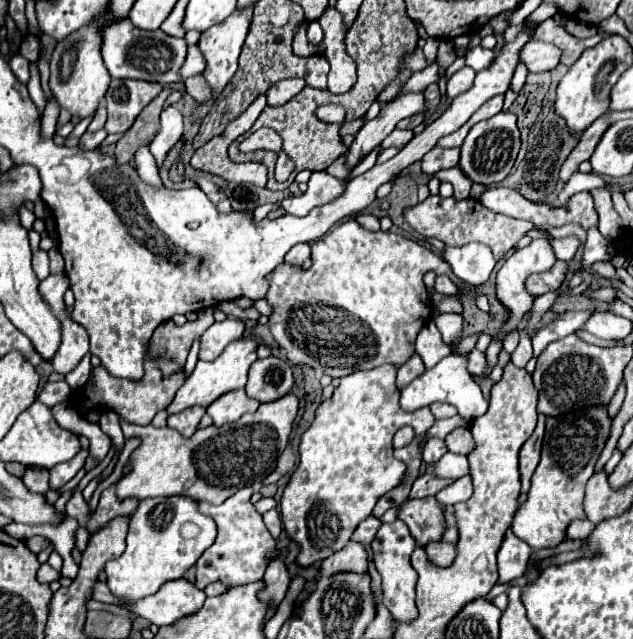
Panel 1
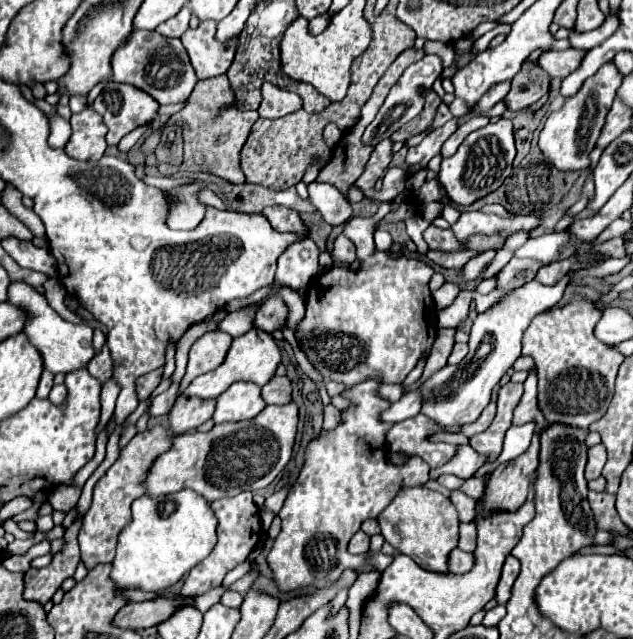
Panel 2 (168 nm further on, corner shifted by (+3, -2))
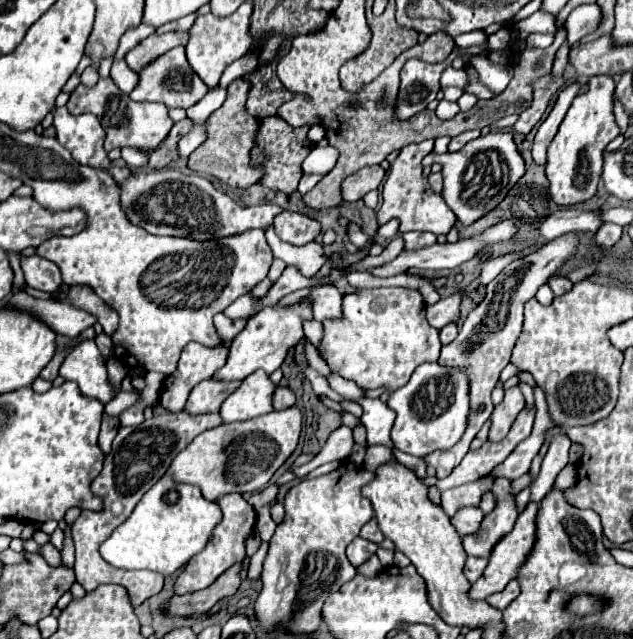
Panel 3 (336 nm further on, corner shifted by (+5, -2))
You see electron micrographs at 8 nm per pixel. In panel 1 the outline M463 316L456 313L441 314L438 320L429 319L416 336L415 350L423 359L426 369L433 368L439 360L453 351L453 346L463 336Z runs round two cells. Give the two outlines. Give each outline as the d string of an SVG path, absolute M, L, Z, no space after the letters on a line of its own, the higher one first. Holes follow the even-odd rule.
M456 313L441 314L437 320L439 331L441 331L443 343L453 347L463 336L463 316Z
M429 319L429 322L421 328L416 336L415 350L423 359L426 369L428 369L433 368L439 363L439 360L451 354L453 348L443 343L437 320Z

